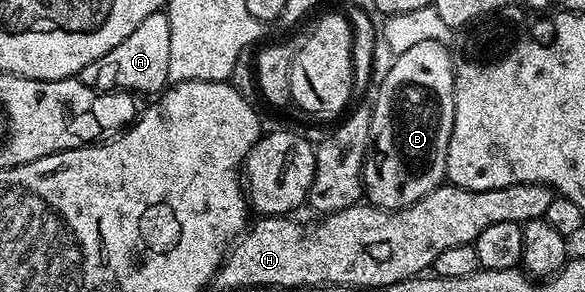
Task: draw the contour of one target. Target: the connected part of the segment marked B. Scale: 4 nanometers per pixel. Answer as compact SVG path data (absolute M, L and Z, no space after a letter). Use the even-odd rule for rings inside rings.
M438 41L415 43L393 58L390 70L378 85L370 110L370 149L362 168L362 188L369 204L378 209L406 209L446 181L448 143L454 122L454 67L451 50Z

